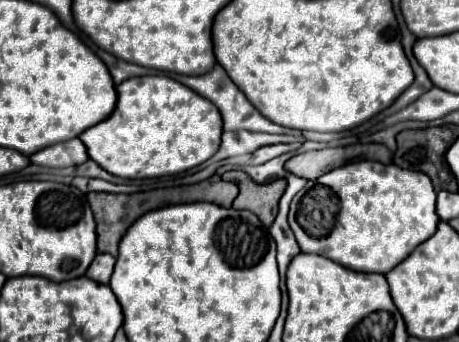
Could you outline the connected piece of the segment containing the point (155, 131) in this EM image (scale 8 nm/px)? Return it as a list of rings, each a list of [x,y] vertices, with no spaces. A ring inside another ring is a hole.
[[[162,74],[128,78],[116,90],[118,104],[112,116],[80,134],[88,156],[110,174],[160,178],[200,166],[216,154],[222,138],[222,114],[210,100]]]

